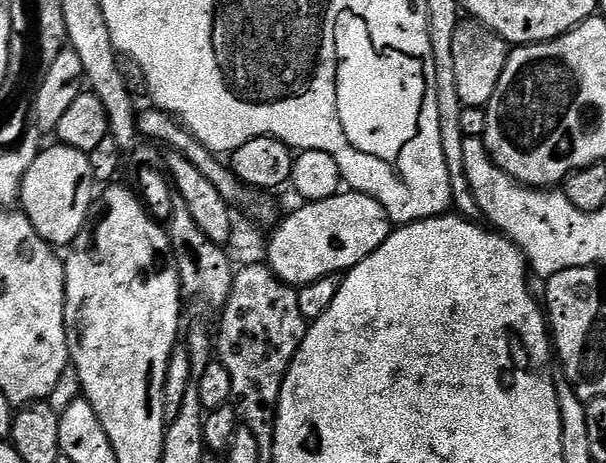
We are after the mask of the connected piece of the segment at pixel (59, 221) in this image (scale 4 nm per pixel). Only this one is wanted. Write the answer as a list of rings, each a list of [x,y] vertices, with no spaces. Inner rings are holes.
[[[60,142],[54,143],[54,148],[49,146],[42,147],[37,153],[35,162],[27,170],[25,177],[21,179],[21,198],[20,207],[25,213],[25,217],[35,226],[35,230],[43,237],[48,244],[54,246],[68,246],[73,243],[73,239],[81,233],[81,228],[85,220],[89,217],[91,207],[91,196],[89,200],[89,191],[95,187],[91,162],[86,153],[68,148],[67,145]]]

